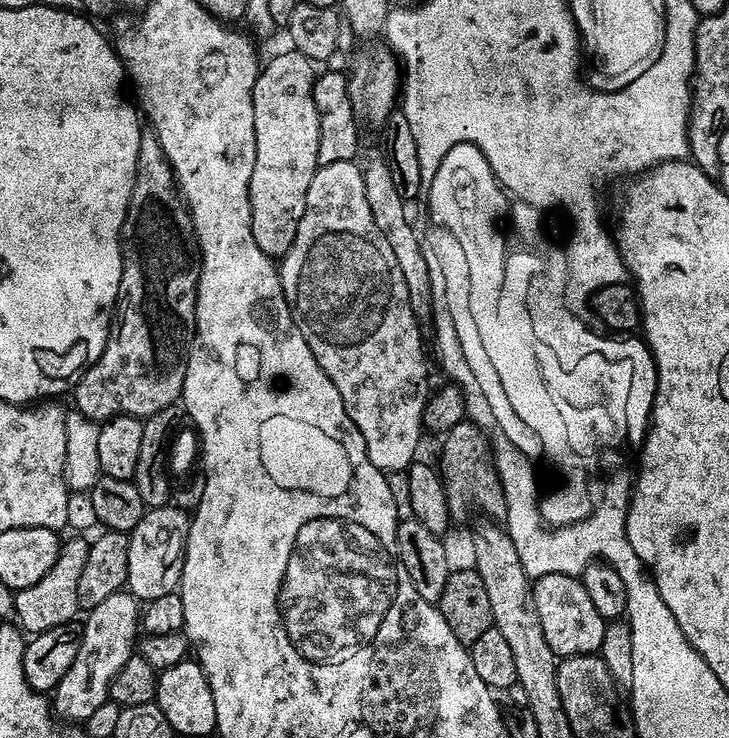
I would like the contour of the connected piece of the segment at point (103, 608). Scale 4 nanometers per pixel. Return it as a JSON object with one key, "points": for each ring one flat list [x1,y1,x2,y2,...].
{"points":[[127,590,110,594,110,598,98,602,98,606,87,609,85,616,88,617,82,623,74,666,62,674,50,696,55,715,64,722,85,722,98,706,109,701,110,682,114,682,114,674,118,674,118,670,122,670,122,666,126,666,128,659,134,655,138,644,136,631,139,633,142,628,141,605]]}

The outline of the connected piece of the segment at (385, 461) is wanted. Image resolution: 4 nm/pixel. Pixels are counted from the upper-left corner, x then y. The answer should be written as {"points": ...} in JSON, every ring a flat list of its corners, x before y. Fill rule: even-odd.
{"points":[[356,160,321,164,316,169,314,178,310,182,310,190,306,190,306,210,302,214,302,222,298,222,298,234,294,234,294,242,290,250,279,261,278,271,280,285,284,291,288,309,292,311,294,322,298,330,302,330,302,338,306,338,306,346,310,346,314,358,318,358,318,366,322,366,330,382,338,386,338,394,342,394,342,406,346,406,346,414,350,414,354,426,358,426,366,442,366,454,370,454,370,462,374,462,378,471,385,474,405,471,408,465,417,459,416,451,420,448,420,432,425,431,423,410,430,395,428,364,424,361,424,340,420,337,422,324,417,320,414,310,410,310,410,290,406,290,406,278,402,278,398,258,394,258,394,250,390,250,390,242,382,238,374,222,374,214,370,214,370,202,366,202,366,186,362,182,362,168]]}

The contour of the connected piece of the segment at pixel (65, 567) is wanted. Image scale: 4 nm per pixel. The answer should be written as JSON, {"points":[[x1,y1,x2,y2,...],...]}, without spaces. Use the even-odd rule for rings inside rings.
{"points":[[65,539,60,546,58,562,50,566,46,578,38,578,34,586,26,586,15,593,16,607,14,620,25,633,35,634,54,630,54,626,62,626,75,621,76,612,80,608,78,602,78,578,82,574,82,566,86,566,86,554,89,541]]}

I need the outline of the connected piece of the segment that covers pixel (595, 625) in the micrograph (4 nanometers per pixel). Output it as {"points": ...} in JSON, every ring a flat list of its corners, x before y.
{"points":[[566,574,538,576,535,577,532,593,534,594,534,606,538,606,538,618,542,621,542,630,546,634,546,642,550,642,550,650,554,650,557,657,590,656,599,653,606,621,602,618,602,614,598,614,594,602,590,602,590,594,586,594,583,579]]}

